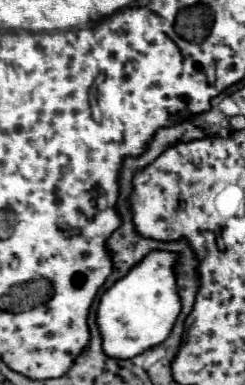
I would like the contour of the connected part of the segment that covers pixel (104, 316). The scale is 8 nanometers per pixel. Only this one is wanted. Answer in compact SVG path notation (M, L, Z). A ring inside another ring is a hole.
M154 250L102 294L98 306L98 326L102 346L108 356L124 360L134 358L144 350L162 344L170 336L172 326L182 310L178 286L174 284L174 260L178 260L176 252Z

